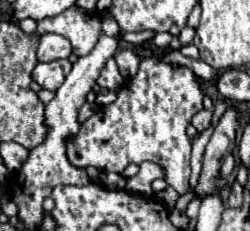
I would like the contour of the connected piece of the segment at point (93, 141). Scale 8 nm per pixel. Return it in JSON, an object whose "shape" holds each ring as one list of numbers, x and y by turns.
{"shape":[[143,58,137,74,125,82,117,92,117,100,99,108,89,120,81,124,77,138,67,144,67,158,77,168,95,166,103,172,117,172,135,162,157,162,165,168,167,180,177,182,179,194,189,190,189,156,191,140,185,128,191,124,193,114,203,110,203,88,197,76,187,66,171,66,157,58]]}

